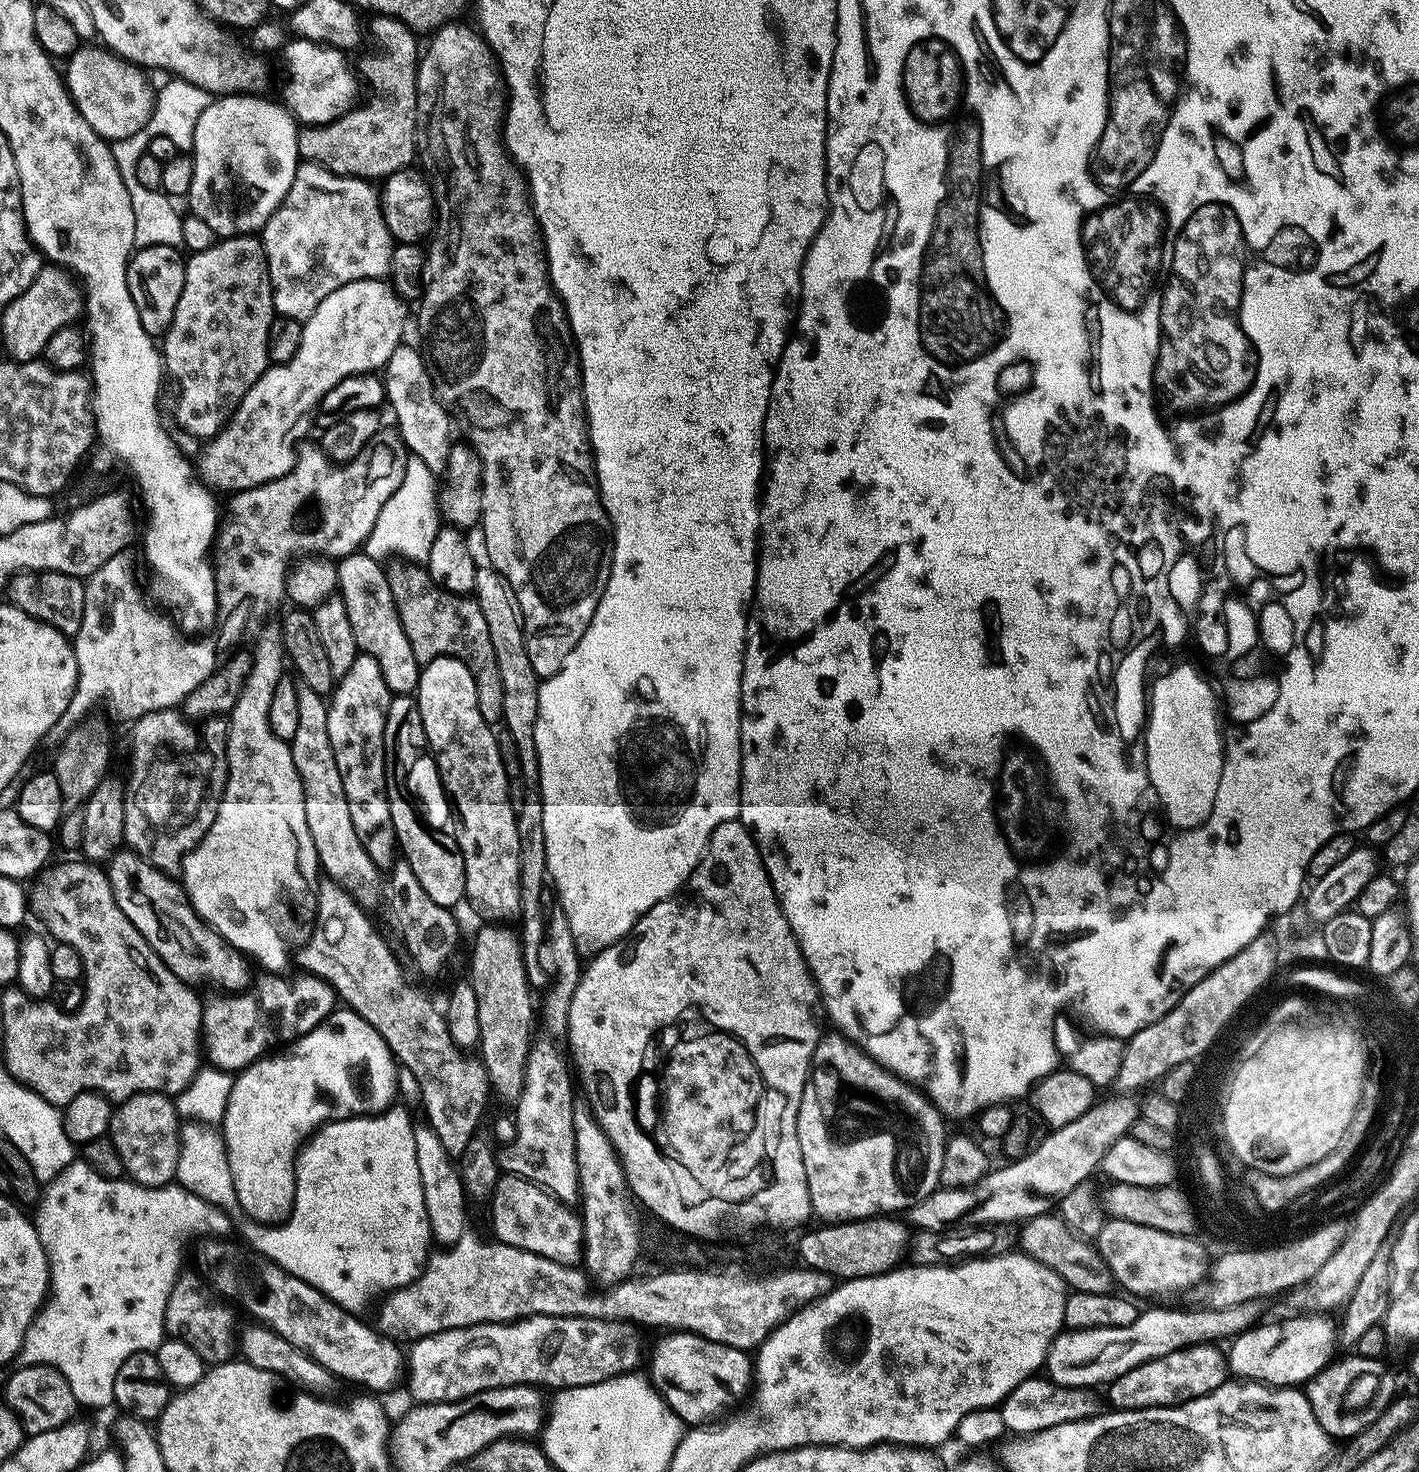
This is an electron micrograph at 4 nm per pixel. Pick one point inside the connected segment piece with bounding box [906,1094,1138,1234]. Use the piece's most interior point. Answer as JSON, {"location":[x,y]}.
{"location":[1021,1189]}

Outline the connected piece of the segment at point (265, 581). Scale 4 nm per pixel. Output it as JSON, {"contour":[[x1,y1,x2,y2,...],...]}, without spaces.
{"contour":[[381,430,380,433,378,433,377,436,353,458,353,460,351,460,351,462,343,466,333,464,332,461,320,451,319,447,301,447,296,458,295,466,286,474,282,474,282,478,274,478,262,486,247,488,246,490,235,493,235,495,231,497,231,500,233,499,232,517,230,517,229,520,227,517,227,519,223,521,222,527,219,529,218,551,214,556,216,595,218,597,219,607,223,609,222,624,224,620,224,640,226,643,232,644,239,638,240,627,247,622,248,615,250,615,251,612,256,616,264,616,267,612,274,611,275,608,279,606,280,600,283,601,285,599,288,574,297,558,343,558,349,556,351,552,359,552,363,549,366,538,370,534,370,530,374,530,374,522,378,522,378,514,382,510,382,506,386,506,386,502,392,497,394,490,398,490,398,486,402,484,402,474,406,468,409,455,408,449,404,446,404,439,401,438,400,433,395,430,389,430,389,432,388,430]]}

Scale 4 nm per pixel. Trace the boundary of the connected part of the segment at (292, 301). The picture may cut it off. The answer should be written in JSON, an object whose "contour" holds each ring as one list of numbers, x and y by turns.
{"contour":[[307,162,296,169,294,182,280,209,264,223,262,243,277,313,301,322,308,320,310,314,318,310,318,302,322,302,326,294,338,290,338,286,346,286,346,282,355,280,385,279,394,247,386,218,382,218,379,191,369,181,335,176,330,170]]}

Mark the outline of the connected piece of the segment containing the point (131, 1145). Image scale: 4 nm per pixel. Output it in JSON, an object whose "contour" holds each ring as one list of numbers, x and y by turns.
{"contour":[[139,1092,129,1100,119,1101,112,1113,108,1135,122,1158,127,1179,147,1188,161,1188,176,1179,182,1120,177,1115,173,1097,163,1092]]}

